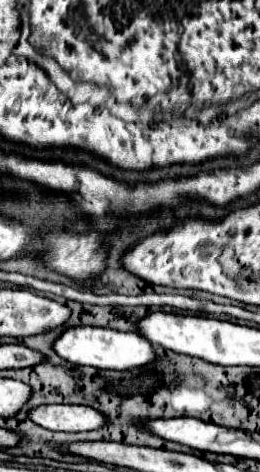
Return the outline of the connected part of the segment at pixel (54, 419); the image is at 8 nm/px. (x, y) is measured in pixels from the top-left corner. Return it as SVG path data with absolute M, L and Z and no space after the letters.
M40 405L28 411L28 419L50 431L94 431L108 423L100 411L84 405Z

